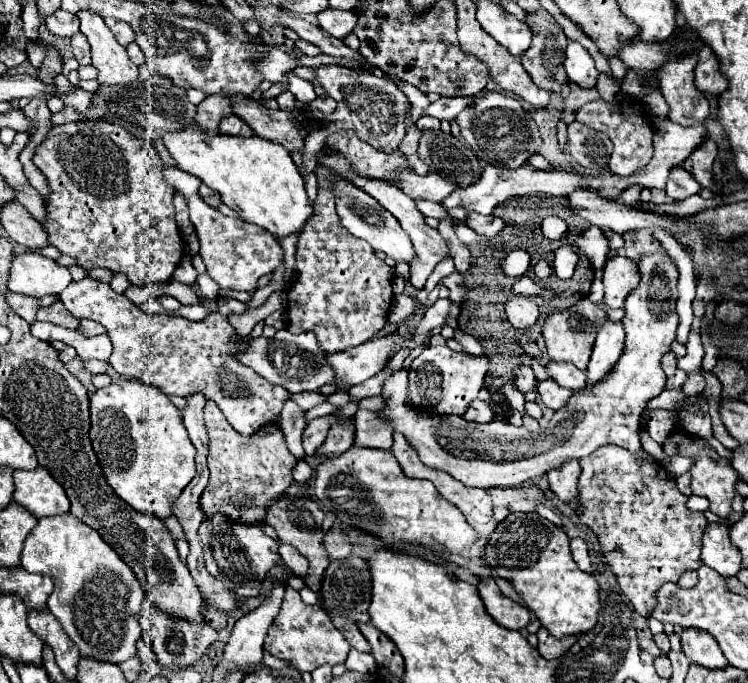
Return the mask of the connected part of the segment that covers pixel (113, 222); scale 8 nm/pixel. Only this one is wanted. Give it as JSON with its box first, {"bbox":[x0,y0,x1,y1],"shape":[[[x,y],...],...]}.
{"bbox":[34,121,184,285],"shape":[[[78,121],[54,127],[34,155],[36,167],[46,175],[52,189],[48,221],[44,225],[50,245],[76,259],[84,269],[110,269],[126,273],[132,285],[150,285],[170,281],[184,255],[184,241],[174,219],[174,193],[162,179],[164,163],[158,151],[148,143],[132,137],[116,121]]]}

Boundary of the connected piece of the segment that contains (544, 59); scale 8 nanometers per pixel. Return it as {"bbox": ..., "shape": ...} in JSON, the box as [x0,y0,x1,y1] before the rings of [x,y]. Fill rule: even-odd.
{"bbox":[522,9,568,95],"shape":[[[538,9],[536,13],[528,13],[526,17],[526,23],[528,27],[532,29],[534,37],[532,37],[532,45],[530,49],[524,53],[522,57],[522,65],[524,69],[530,73],[532,81],[550,91],[550,93],[556,93],[556,95],[562,95],[564,87],[568,85],[568,79],[566,79],[566,71],[564,71],[564,49],[566,49],[566,35],[562,31],[562,27],[554,21],[554,17],[546,11],[546,9]]]}

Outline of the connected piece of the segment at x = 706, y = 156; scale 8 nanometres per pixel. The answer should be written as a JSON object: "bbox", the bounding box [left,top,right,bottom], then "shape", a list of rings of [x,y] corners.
{"bbox":[682,137,718,191],"shape":[[[706,137],[706,143],[702,143],[702,147],[696,147],[686,159],[686,163],[682,163],[682,167],[690,171],[702,187],[710,187],[714,191],[716,187],[712,183],[712,163],[714,163],[716,151],[718,151],[716,143],[710,137]]]}

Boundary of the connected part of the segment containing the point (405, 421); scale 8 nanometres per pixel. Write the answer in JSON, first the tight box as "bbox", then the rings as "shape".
{"bbox":[378,255,680,487],"shape":[[[642,255],[638,267],[640,283],[630,291],[624,303],[625,347],[620,361],[604,381],[572,395],[570,403],[558,411],[558,425],[546,427],[544,433],[540,431],[534,435],[534,449],[530,447],[530,431],[516,431],[510,423],[492,421],[480,425],[468,423],[458,415],[434,415],[422,407],[414,407],[406,399],[408,371],[404,367],[384,379],[382,397],[386,403],[378,409],[378,417],[390,423],[392,431],[406,437],[426,467],[446,471],[466,487],[516,487],[528,479],[546,475],[550,469],[570,459],[586,457],[602,445],[624,447],[640,463],[656,463],[658,459],[652,455],[642,457],[638,419],[644,405],[660,395],[666,383],[660,361],[670,351],[680,323],[676,313],[678,267],[668,255]]]}

